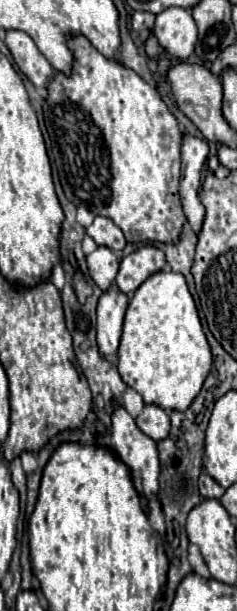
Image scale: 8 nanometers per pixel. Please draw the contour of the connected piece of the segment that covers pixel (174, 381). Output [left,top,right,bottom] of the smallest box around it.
[118,270,212,412]

